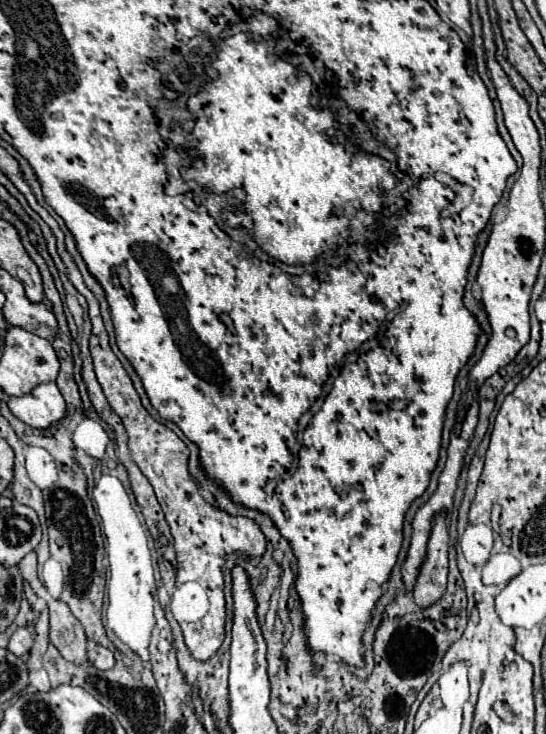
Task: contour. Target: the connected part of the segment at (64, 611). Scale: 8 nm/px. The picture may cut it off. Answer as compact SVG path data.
M44 590L42 596L48 602L50 610L50 642L68 662L86 664L86 634L82 624L72 616L64 602L52 600Z

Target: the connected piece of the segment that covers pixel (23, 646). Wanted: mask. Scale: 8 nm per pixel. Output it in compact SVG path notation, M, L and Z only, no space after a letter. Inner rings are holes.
M18 628L12 636L10 636L10 642L8 642L8 650L14 652L16 656L24 656L28 654L32 648L32 636L28 632L28 628Z

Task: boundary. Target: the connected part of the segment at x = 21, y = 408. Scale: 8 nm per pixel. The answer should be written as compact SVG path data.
M54 382L36 386L30 394L10 396L6 400L10 412L32 428L48 428L66 414L64 398Z

